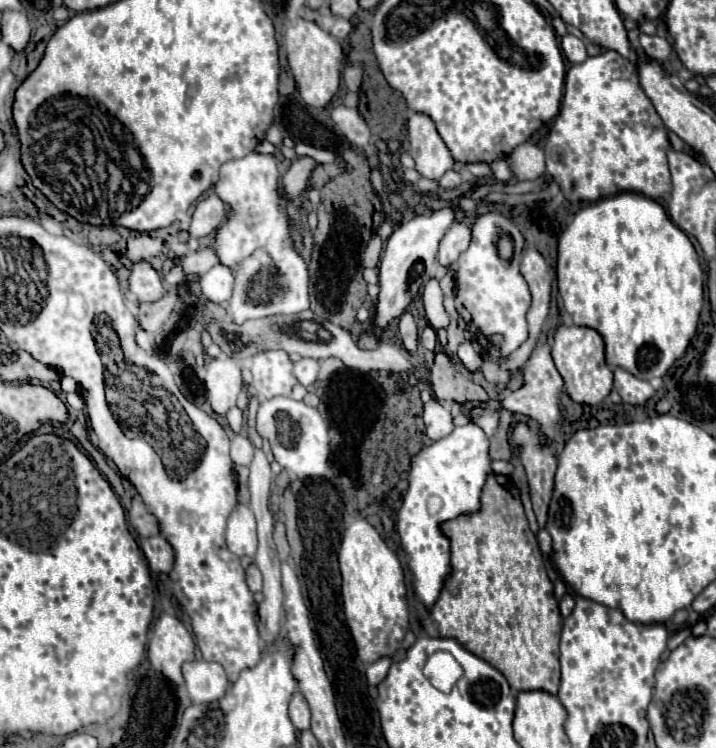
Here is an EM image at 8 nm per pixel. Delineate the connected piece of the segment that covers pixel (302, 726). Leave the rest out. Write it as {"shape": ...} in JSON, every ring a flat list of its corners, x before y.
{"shape":[[296,692,290,702,290,720,300,732,310,728,310,708,300,692]]}

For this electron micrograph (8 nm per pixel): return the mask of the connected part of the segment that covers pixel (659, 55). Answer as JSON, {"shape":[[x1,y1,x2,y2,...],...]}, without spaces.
{"shape":[[640,34,640,46,644,48,646,56,652,58,652,60,658,60,658,62,664,62,666,58,670,58,670,44,666,38,660,38,660,36,648,36,648,34]]}

